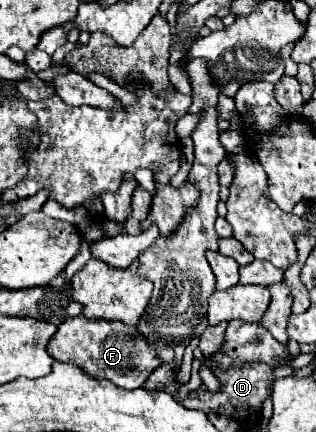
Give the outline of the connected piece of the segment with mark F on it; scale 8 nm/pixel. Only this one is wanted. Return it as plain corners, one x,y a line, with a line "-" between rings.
83,315
63,321
47,345
47,351
57,361
75,361
91,377
107,379
129,391
141,387
147,381
147,375
151,375
151,371
161,365
157,351
151,349
137,327
125,325
121,321
87,319

